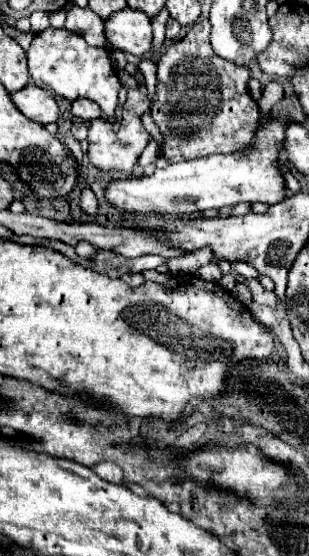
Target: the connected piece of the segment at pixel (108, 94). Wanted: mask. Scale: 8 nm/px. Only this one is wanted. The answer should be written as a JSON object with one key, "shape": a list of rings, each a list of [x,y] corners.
{"shape":[[[46,28],[44,32],[38,32],[34,36],[30,50],[26,52],[26,58],[30,76],[38,86],[44,86],[52,90],[56,96],[68,100],[88,98],[96,102],[106,116],[114,116],[122,84],[116,76],[116,70],[112,68],[108,50],[86,44],[82,36],[76,36],[66,28]]]}

